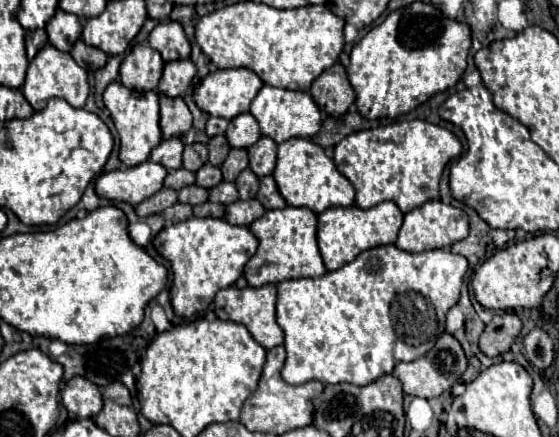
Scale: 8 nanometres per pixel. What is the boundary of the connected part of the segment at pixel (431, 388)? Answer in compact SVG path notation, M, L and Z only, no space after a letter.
M442 334L438 338L436 346L428 354L424 354L422 358L418 358L414 362L398 362L392 374L402 382L406 394L430 400L430 398L440 396L442 392L446 392L448 388L452 388L452 384L462 376L464 370L466 370L466 356L464 356L460 342L450 334Z

